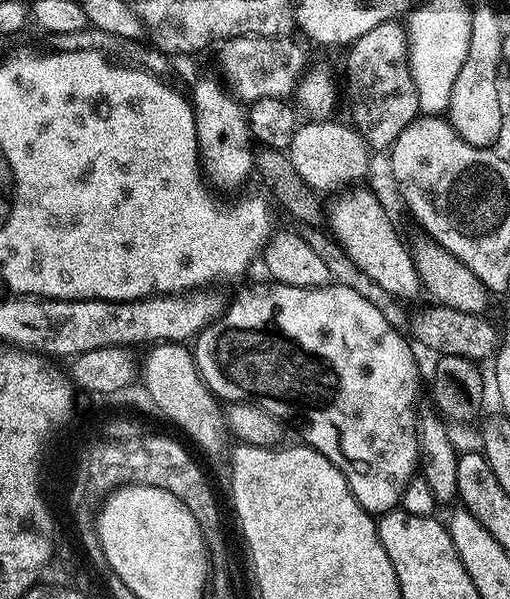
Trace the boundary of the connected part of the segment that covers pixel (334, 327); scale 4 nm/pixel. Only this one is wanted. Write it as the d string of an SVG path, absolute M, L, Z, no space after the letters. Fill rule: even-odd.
M267 283L268 285L252 285L244 289L228 305L228 310L221 312L215 321L210 322L206 328L200 330L194 338L194 356L196 358L196 369L200 378L208 384L210 392L215 393L221 402L249 401L251 405L262 407L270 415L280 418L281 422L289 423L304 433L312 433L310 444L317 449L348 481L350 491L354 499L363 509L373 515L383 515L401 504L404 488L412 480L418 469L418 458L420 448L416 442L415 432L400 433L413 424L414 406L416 401L416 357L412 354L410 346L404 342L401 330L397 326L386 323L386 315L374 307L374 303L362 299L358 291L350 291L350 287L329 283L321 289L303 289L302 287L290 287L279 283Z

